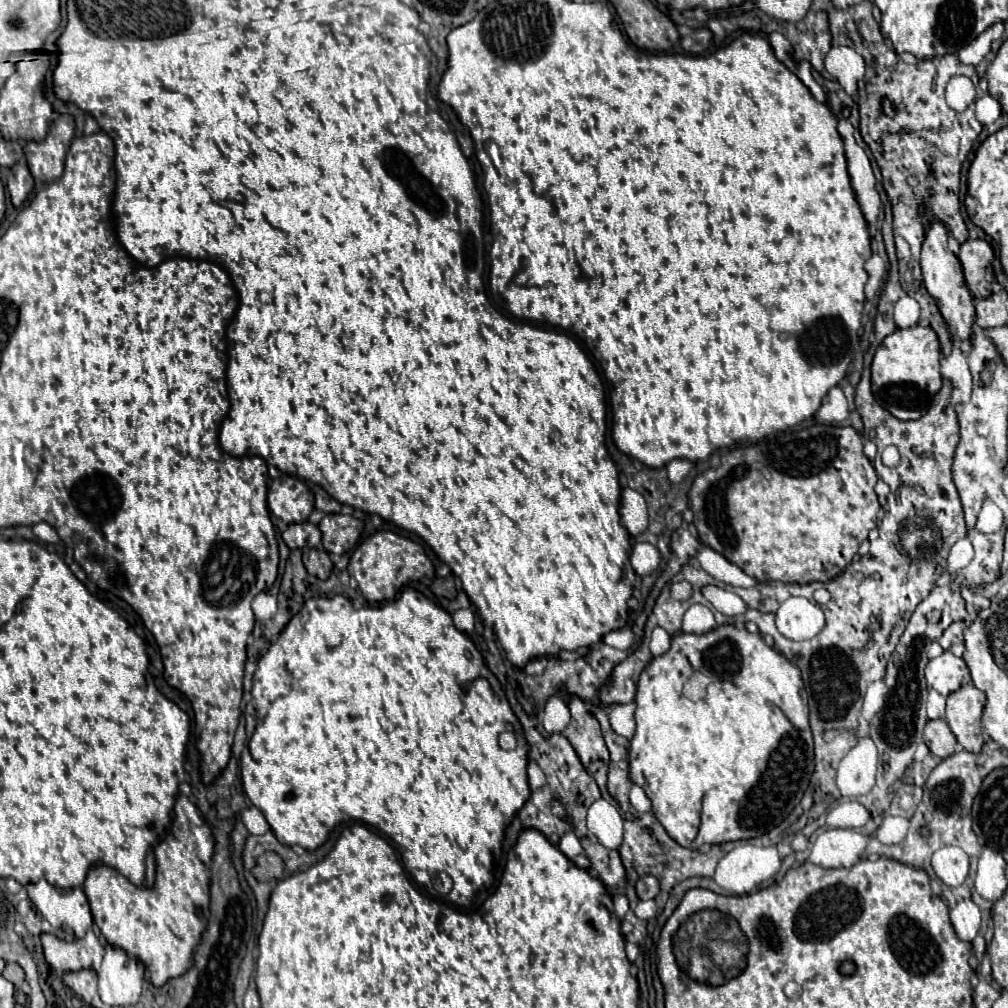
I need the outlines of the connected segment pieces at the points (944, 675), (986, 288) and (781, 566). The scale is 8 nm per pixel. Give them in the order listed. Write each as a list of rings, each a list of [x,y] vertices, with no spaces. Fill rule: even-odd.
[[[950,650],[942,652],[942,656],[934,658],[926,666],[926,682],[938,694],[948,696],[960,688],[964,680],[970,680],[970,673],[966,662],[956,658]]]
[[[966,240],[960,244],[958,260],[964,268],[964,278],[974,298],[988,298],[992,292],[992,248],[984,240]]]
[[[814,424],[808,428],[788,428],[784,432],[774,432],[768,438],[764,438],[758,444],[752,446],[740,446],[730,450],[722,456],[722,464],[716,470],[702,472],[692,488],[690,488],[690,508],[694,512],[694,526],[698,530],[698,538],[702,544],[708,544],[722,556],[726,556],[730,562],[740,566],[748,576],[764,582],[764,580],[778,580],[786,584],[812,584],[812,582],[828,582],[844,572],[844,568],[852,562],[854,554],[860,548],[860,542],[868,536],[872,528],[878,524],[878,510],[880,502],[874,492],[874,486],[878,482],[876,470],[872,462],[864,454],[864,440],[852,426],[830,426],[830,424]]]

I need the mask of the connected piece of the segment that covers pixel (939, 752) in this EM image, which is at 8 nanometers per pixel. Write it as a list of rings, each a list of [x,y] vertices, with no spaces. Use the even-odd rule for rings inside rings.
[[[928,720],[924,728],[924,744],[930,748],[930,752],[938,758],[946,758],[956,752],[956,736],[952,736],[952,730],[944,720]]]

